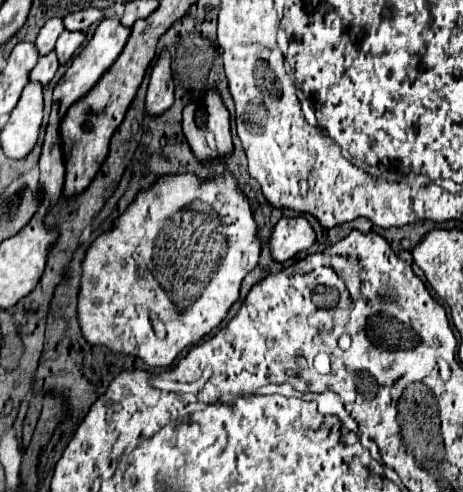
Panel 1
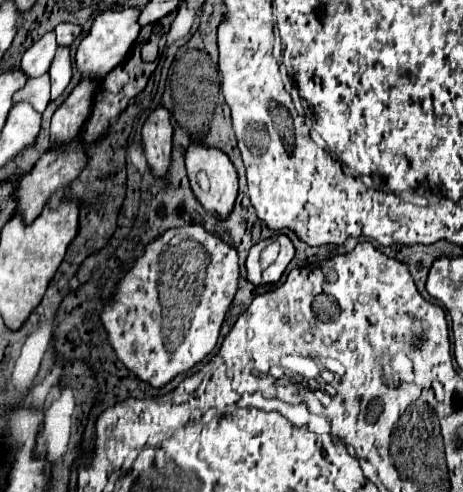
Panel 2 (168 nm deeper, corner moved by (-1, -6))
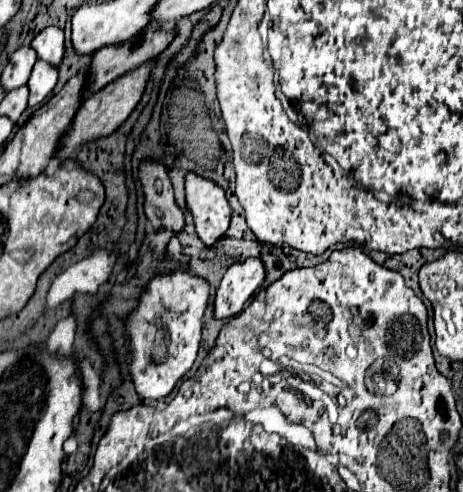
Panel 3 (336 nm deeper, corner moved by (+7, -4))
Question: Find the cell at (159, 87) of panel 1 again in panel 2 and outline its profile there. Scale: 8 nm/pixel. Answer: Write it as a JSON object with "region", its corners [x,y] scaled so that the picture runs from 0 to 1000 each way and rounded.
{"region":[[[341,217],[307,258],[307,291],[320,339],[333,360],[354,364],[367,348],[371,303],[371,246],[354,217]]]}

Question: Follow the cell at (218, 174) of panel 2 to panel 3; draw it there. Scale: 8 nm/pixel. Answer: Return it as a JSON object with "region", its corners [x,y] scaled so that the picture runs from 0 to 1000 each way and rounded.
{"region":[[[402,352],[402,421],[419,441],[423,474],[441,498],[462,498],[497,457],[497,417],[484,384],[428,352]]]}

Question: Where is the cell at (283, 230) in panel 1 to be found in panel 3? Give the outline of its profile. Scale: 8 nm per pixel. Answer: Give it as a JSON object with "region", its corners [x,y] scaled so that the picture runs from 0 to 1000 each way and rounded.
{"region":[[[536,522],[523,535],[492,543],[462,608],[462,640],[471,648],[492,648],[523,632],[527,616],[549,600],[549,591],[570,575],[575,543],[566,526]]]}

